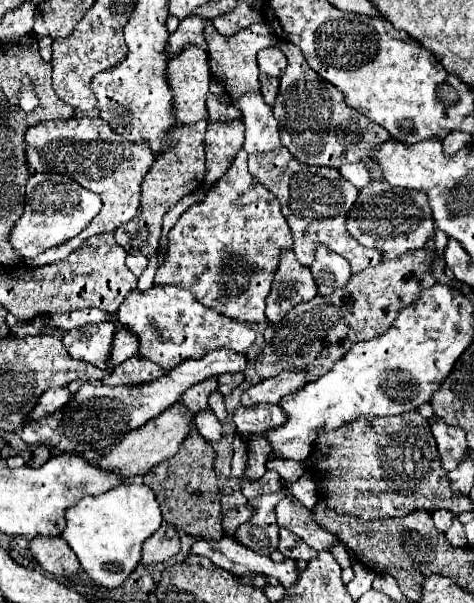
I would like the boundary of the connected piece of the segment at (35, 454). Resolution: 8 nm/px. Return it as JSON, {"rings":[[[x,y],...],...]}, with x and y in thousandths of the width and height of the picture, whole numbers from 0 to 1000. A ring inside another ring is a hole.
{"rings":[[[80,738],[80,741],[68,748],[68,758],[63,758],[59,771],[63,771],[63,774],[84,774],[101,758],[105,758],[105,745],[101,745],[97,738]]]}

